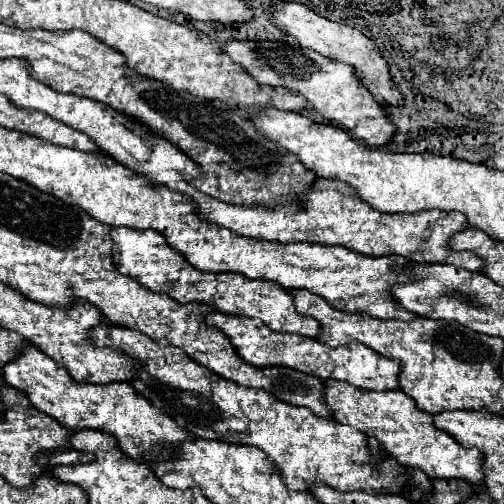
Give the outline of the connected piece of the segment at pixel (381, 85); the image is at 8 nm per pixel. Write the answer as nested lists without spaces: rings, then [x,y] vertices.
[[[286,2],[282,8],[272,8],[272,12],[274,12],[276,26],[282,28],[284,32],[288,32],[290,36],[294,36],[304,48],[312,48],[314,52],[318,52],[318,54],[322,54],[330,60],[352,64],[356,74],[360,76],[360,80],[364,80],[364,84],[368,86],[368,90],[372,92],[372,96],[380,104],[392,104],[392,106],[402,106],[404,104],[404,96],[402,96],[400,88],[394,84],[394,80],[390,76],[388,62],[382,58],[376,44],[370,38],[366,38],[360,30],[330,22],[328,18],[318,16],[316,12],[312,12],[304,4]]]

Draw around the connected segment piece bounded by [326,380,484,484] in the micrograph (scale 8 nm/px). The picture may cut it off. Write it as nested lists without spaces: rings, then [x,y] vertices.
[[[326,380],[326,402],[336,414],[334,420],[348,424],[364,432],[366,436],[376,436],[400,464],[424,470],[430,478],[456,478],[470,484],[484,482],[484,454],[478,448],[460,446],[448,432],[434,428],[432,416],[416,408],[412,398],[402,390],[392,392],[370,392],[356,388],[348,382]]]

